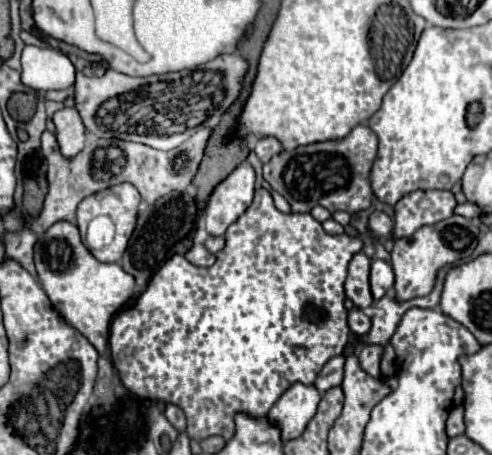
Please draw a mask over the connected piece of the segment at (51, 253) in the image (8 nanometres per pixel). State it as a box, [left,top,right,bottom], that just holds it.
[36,223,134,355]

